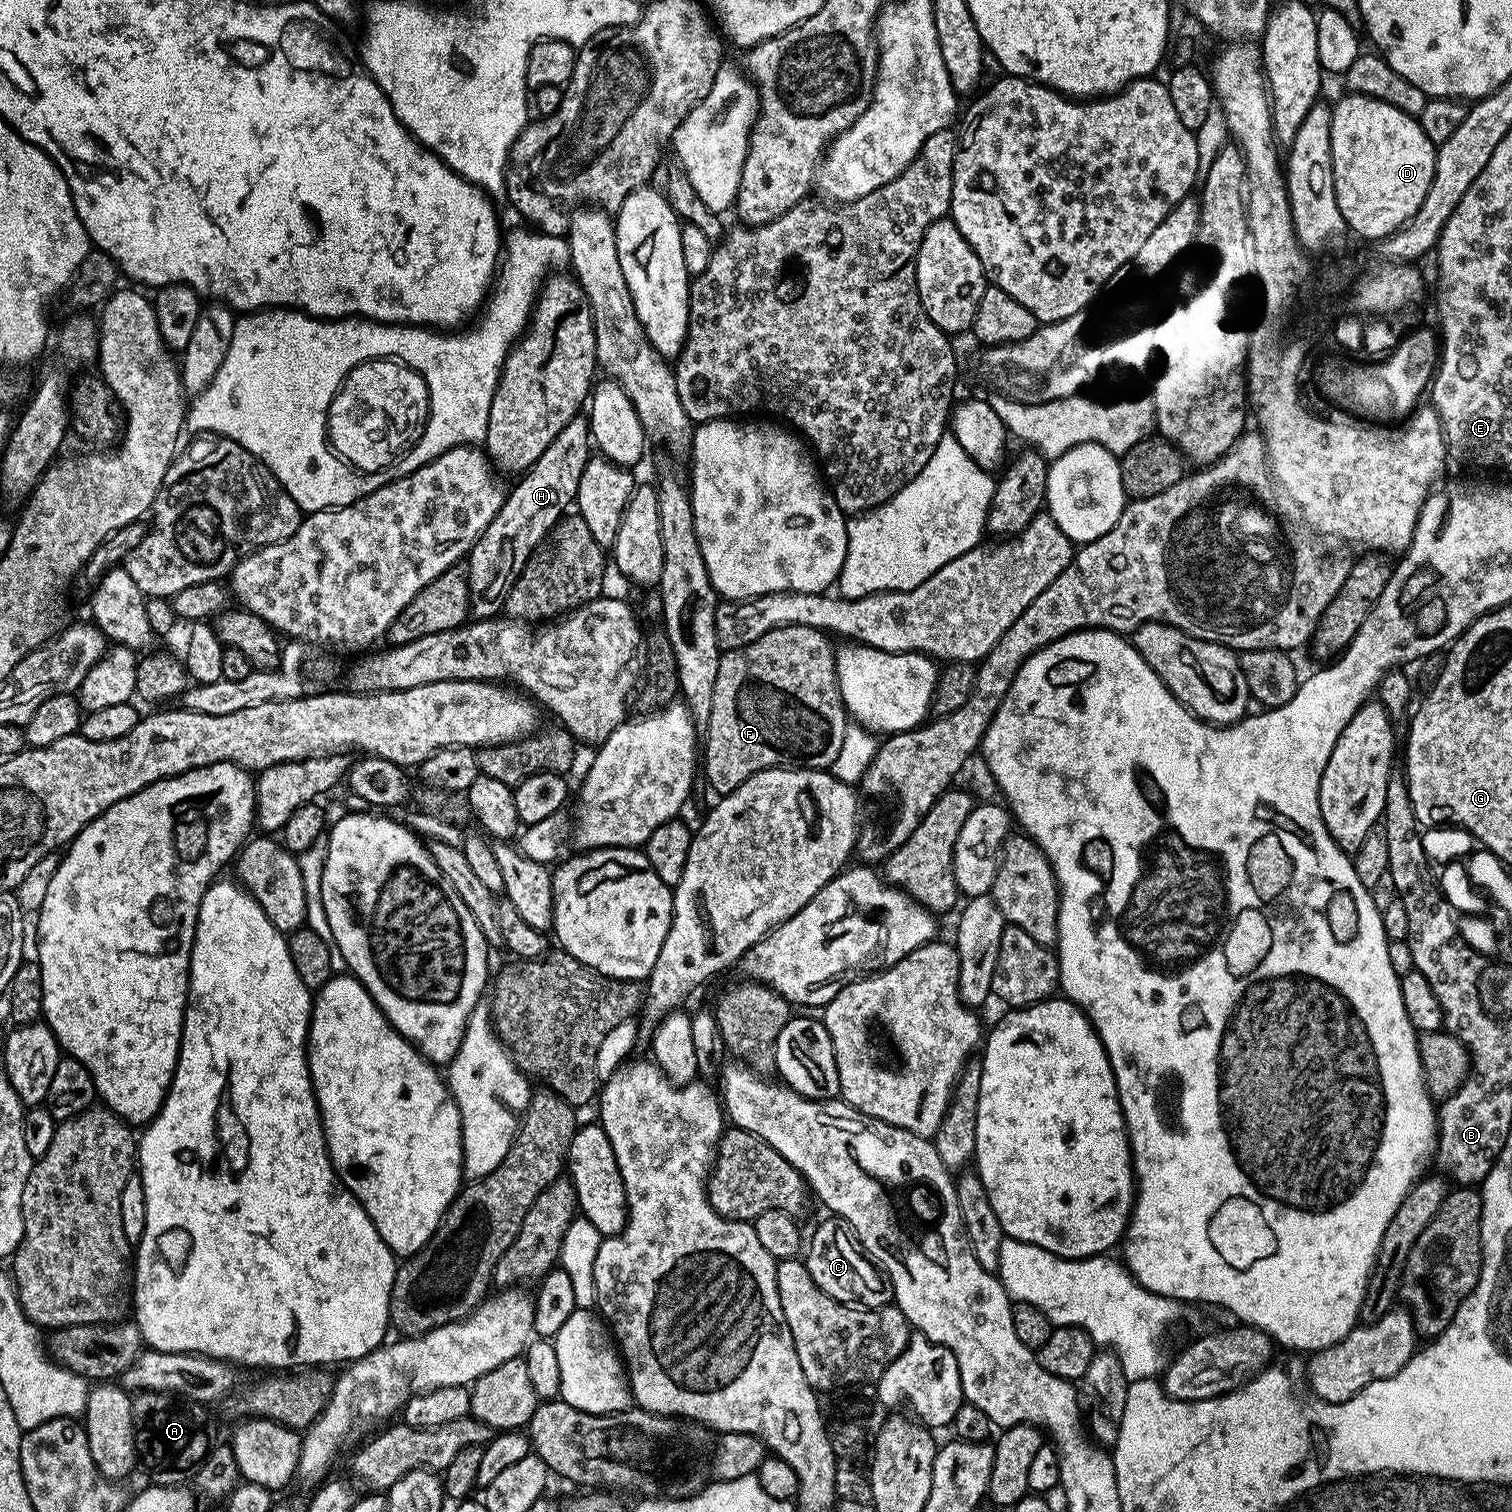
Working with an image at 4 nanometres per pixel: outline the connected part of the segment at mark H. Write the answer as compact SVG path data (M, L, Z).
M584 414L575 416L573 420L566 422L566 426L562 426L562 434L558 434L558 438L554 438L554 442L550 442L550 446L542 450L542 458L538 458L538 462L534 462L517 479L520 481L513 488L511 485L502 510L498 510L494 522L486 526L479 542L466 557L473 617L490 620L504 612L504 603L514 582L529 560L537 555L541 545L549 539L552 529L573 507L582 470L586 470L593 452L594 441L588 426L588 417Z

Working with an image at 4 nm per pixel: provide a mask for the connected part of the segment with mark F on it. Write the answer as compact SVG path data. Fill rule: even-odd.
M782 626L762 634L762 638L754 638L741 648L729 648L720 657L718 678L714 681L714 706L710 706L710 722L702 732L702 772L708 779L710 787L716 791L717 797L730 794L746 782L754 774L767 768L815 768L817 770L831 769L832 763L838 758L838 750L842 750L842 738L846 738L846 730L850 726L850 717L845 711L842 694L839 690L838 674L836 673L836 648L829 637L810 626Z

